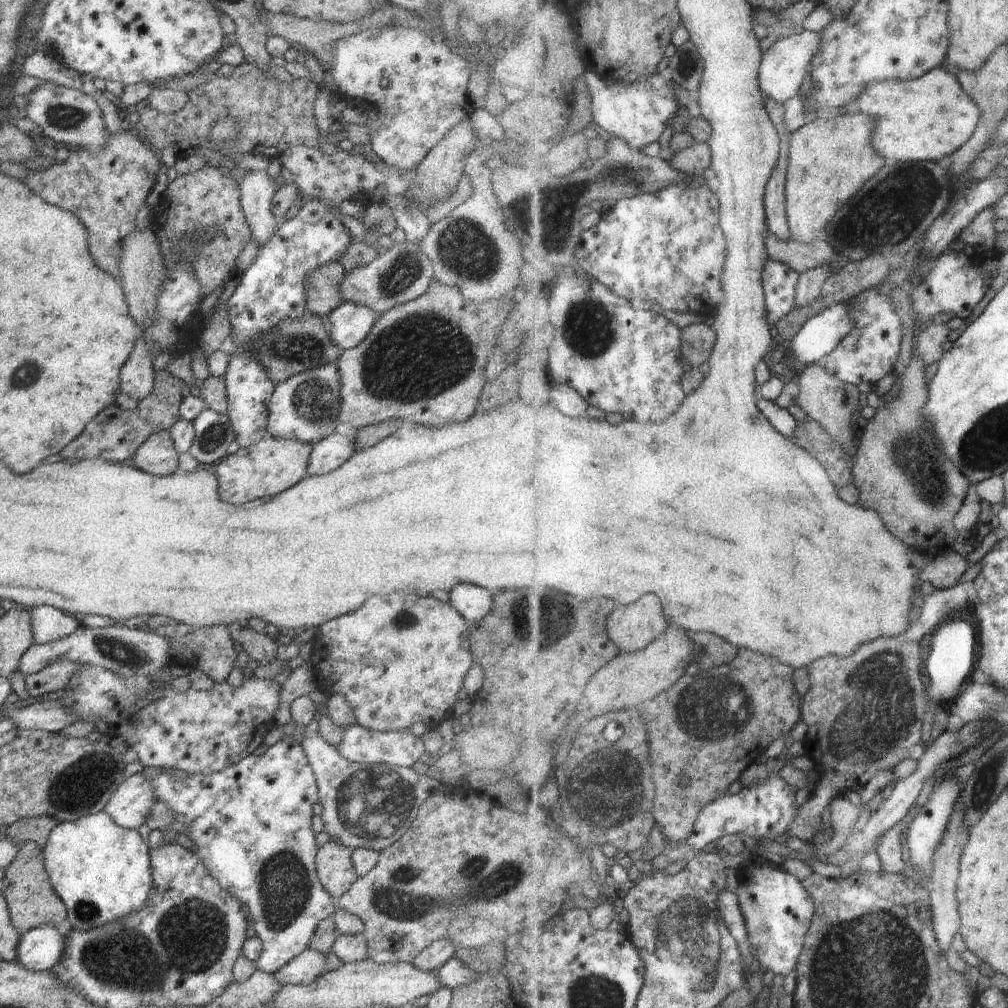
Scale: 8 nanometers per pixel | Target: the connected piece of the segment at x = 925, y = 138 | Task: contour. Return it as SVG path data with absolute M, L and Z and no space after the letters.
M938 67L923 77L907 80L883 80L871 82L861 97L847 104L846 110L851 113L866 113L878 116L878 128L874 132L876 150L886 158L896 160L942 160L962 149L979 129L983 120L983 110L968 94L958 76Z

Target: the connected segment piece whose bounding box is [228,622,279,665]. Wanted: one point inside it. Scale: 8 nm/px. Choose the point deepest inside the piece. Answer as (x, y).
(261, 647)

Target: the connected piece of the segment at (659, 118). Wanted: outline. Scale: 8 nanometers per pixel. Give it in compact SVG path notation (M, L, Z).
M588 72L588 84L594 94L592 98L592 112L594 122L613 136L626 139L632 148L640 149L650 146L652 142L660 140L662 134L668 130L672 120L678 116L680 105L678 92L668 76L658 74L639 78L626 84L606 84L598 74Z

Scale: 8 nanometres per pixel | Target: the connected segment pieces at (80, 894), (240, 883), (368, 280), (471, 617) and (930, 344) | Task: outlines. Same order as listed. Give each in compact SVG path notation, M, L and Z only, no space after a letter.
M104 810L85 817L80 817L75 821L62 821L61 823L58 823L48 835L47 843L43 848L44 868L48 873L53 889L56 891L56 894L61 898L62 902L66 906L68 920L67 927L74 928L77 931L87 931L102 926L103 924L112 922L117 918L122 918L123 916L138 910L140 907L143 907L145 902L148 900L148 895L153 885L149 849L150 848L147 844L147 841L140 836L140 833L137 830L128 830L118 826Z
M284 737L269 746L264 754L248 755L217 773L178 780L170 774L156 774L151 770L150 780L155 800L165 802L174 811L175 820L187 825L189 837L183 837L183 843L200 857L219 885L244 906L249 922L262 941L262 954L255 962L257 968L274 974L308 949L320 921L332 917L337 908L317 875L315 856L319 847L311 826L312 806L318 802L317 782L301 744Z
M404 241L378 255L372 262L345 271L338 290L344 302L371 308L376 314L393 306L410 302L424 294L433 279L433 264L420 245Z
M460 584L452 588L449 594L448 604L452 605L468 623L482 620L492 610L493 596L491 591L485 588Z
M934 322L918 335L919 353L927 365L941 362L950 346L950 334L954 328L947 323Z

